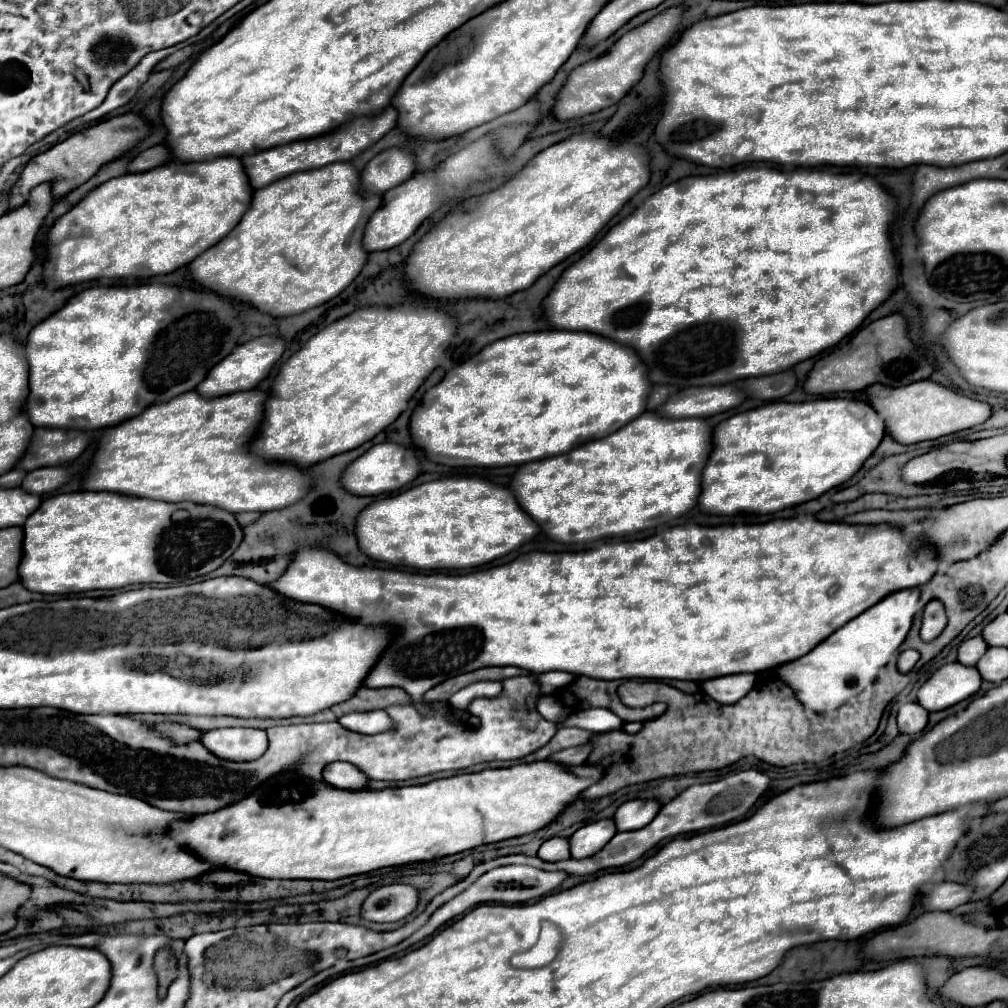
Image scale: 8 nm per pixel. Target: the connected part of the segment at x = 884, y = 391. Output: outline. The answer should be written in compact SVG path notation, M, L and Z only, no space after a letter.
M920 380L900 388L872 384L866 388L866 396L868 396L868 404L882 418L886 432L898 444L916 444L922 440L934 440L958 430L972 428L990 418L990 406L986 402L966 398L930 380Z

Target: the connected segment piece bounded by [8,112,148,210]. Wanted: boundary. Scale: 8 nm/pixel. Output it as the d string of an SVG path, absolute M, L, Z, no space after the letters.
M128 112L124 116L116 116L110 120L102 120L82 132L72 134L70 138L66 138L64 142L52 146L50 150L40 154L40 162L30 160L26 164L26 168L22 170L20 178L16 180L16 184L10 190L8 196L8 204L10 210L22 206L28 200L28 194L34 186L42 184L42 182L50 182L52 184L52 194L54 200L60 200L62 196L66 196L70 190L78 188L80 184L84 184L86 180L90 180L98 168L118 156L122 156L124 152L128 152L140 138L144 138L148 134L148 124L134 112Z

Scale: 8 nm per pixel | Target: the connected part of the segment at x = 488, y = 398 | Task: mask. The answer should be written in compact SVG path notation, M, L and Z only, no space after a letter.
M544 330L544 332L516 334L516 336L508 336L508 338L502 338L502 340L496 340L492 344L488 344L476 356L472 356L466 362L448 370L444 380L438 386L432 386L430 390L426 390L426 394L422 396L422 402L414 408L414 412L410 416L410 436L412 436L412 444L416 448L420 448L428 460L432 460L436 464L444 464L444 466L452 466L452 468L520 466L520 464L526 464L526 462L532 462L532 460L542 460L542 458L548 458L548 456L564 454L564 452L572 450L574 446L578 446L582 442L588 442L588 438L594 440L594 438L602 438L606 434L612 434L612 432L620 430L624 424L628 424L630 420L634 420L636 416L640 416L646 410L648 392L650 392L650 382L648 382L648 376L646 376L646 364L628 346L622 346L618 342L612 342L612 340L604 338L604 336L588 334L588 332Z

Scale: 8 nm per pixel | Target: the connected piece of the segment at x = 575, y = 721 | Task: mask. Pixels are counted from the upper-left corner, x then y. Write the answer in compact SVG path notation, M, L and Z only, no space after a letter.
M590 708L590 710L578 712L576 716L570 716L566 722L558 723L557 726L558 729L561 727L586 728L596 734L604 734L610 730L618 730L622 726L622 720L606 708Z

